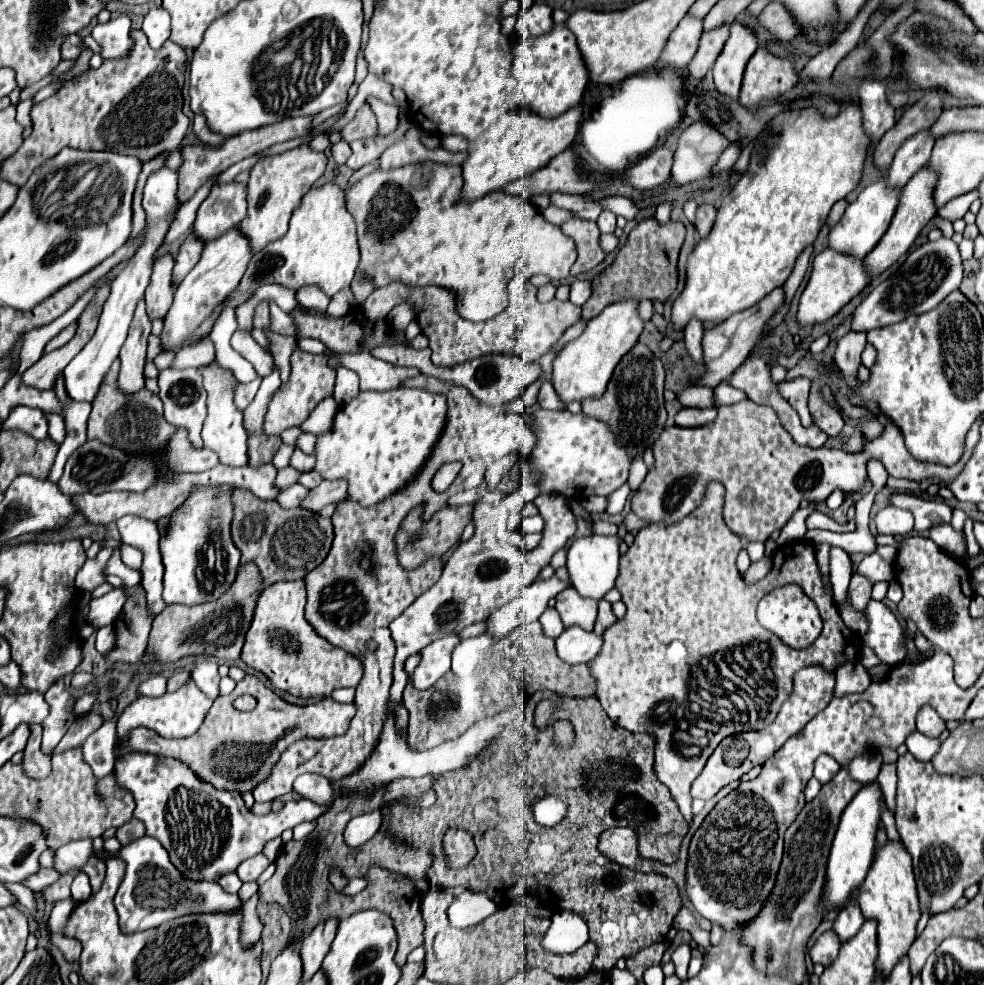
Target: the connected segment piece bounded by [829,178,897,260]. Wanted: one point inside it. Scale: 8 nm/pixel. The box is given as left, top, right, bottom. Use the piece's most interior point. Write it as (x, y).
(865, 220)

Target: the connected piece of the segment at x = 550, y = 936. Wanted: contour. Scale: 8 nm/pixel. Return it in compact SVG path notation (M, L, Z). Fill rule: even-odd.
M557 912L551 920L549 930L543 934L541 948L551 954L571 954L589 940L587 924L573 912Z

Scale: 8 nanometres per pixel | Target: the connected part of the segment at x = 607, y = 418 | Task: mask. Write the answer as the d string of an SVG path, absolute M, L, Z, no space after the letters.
M635 344L629 354L625 354L617 364L605 394L597 400L585 400L583 414L609 424L617 444L633 460L637 456L643 456L643 452L661 436L665 428L667 410L663 400L663 382L665 370L661 360L645 344Z

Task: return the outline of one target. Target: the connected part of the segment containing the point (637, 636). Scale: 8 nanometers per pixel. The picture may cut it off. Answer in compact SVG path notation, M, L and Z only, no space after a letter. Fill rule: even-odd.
M711 480L705 488L701 504L679 524L655 524L639 530L635 542L625 554L621 554L621 566L615 588L623 594L627 614L615 622L603 634L601 652L587 662L591 676L597 684L597 698L609 718L631 732L645 732L655 738L655 764L657 778L671 790L681 814L691 822L691 794L689 786L705 766L713 748L731 734L745 730L763 730L779 714L779 708L793 690L793 676L807 666L821 666L827 672L835 672L847 662L845 636L841 632L843 620L833 600L833 588L825 584L815 546L809 542L797 542L785 548L777 548L773 554L771 572L755 582L745 584L735 566L735 558L741 552L741 538L733 534L723 520L725 488ZM783 584L801 584L809 598L817 604L823 618L823 632L819 638L803 650L793 650L783 644L773 632L757 622L757 602L761 596Z

